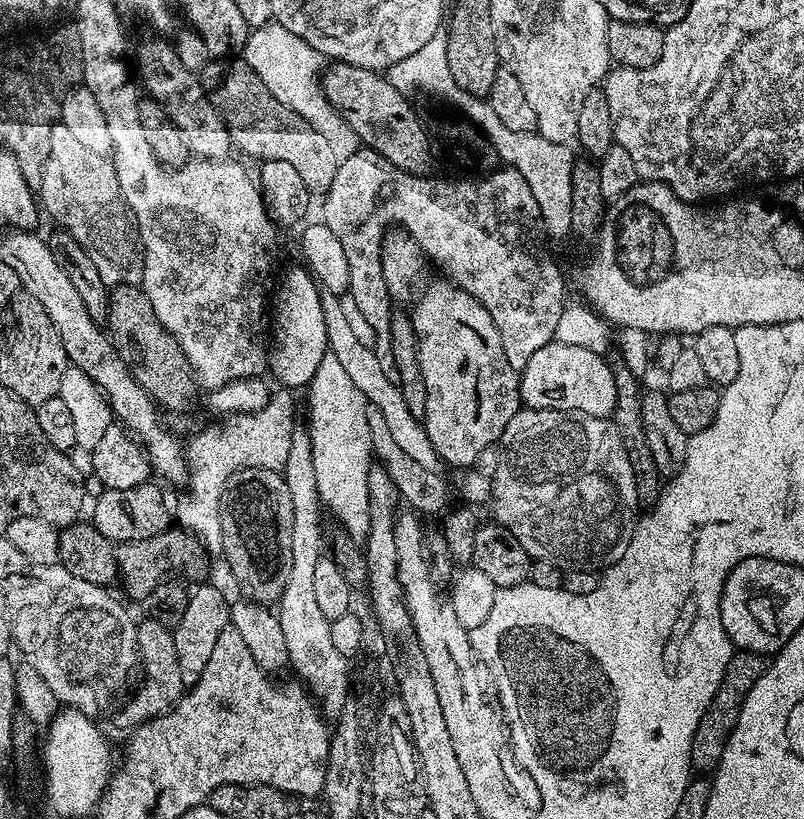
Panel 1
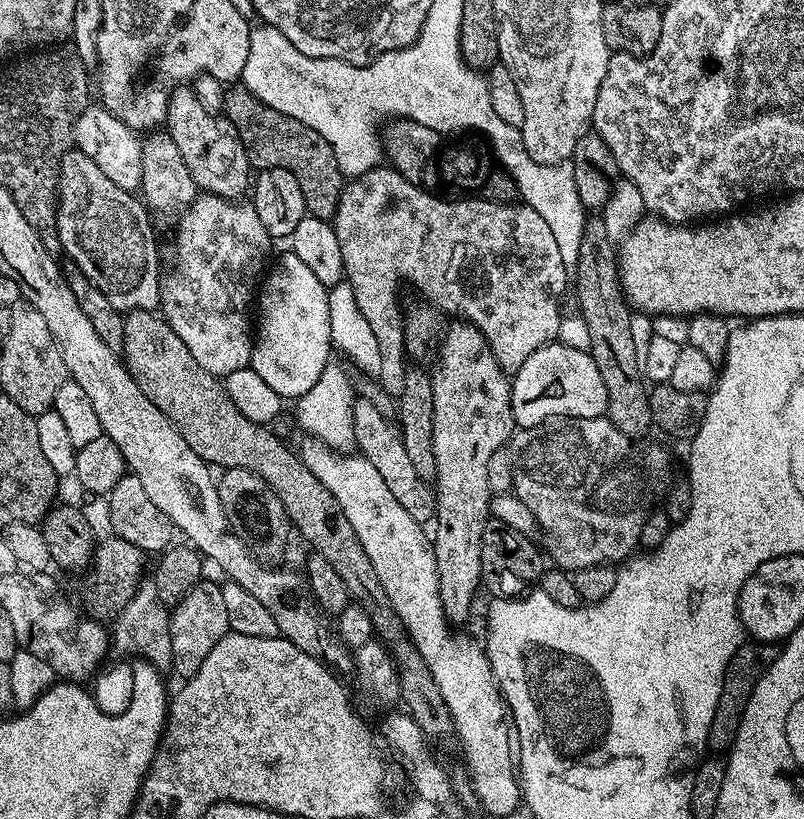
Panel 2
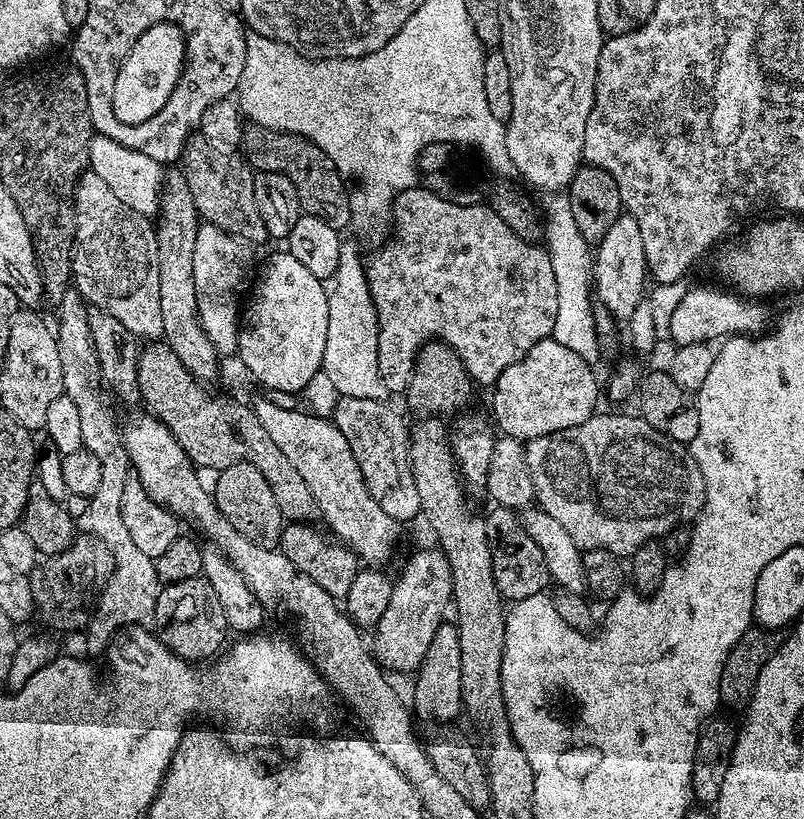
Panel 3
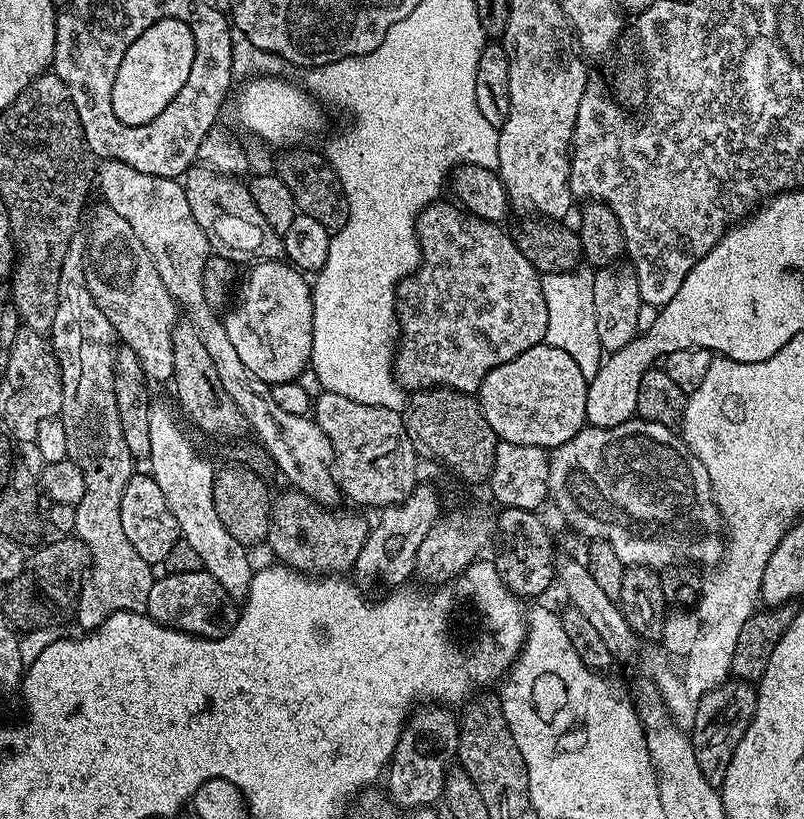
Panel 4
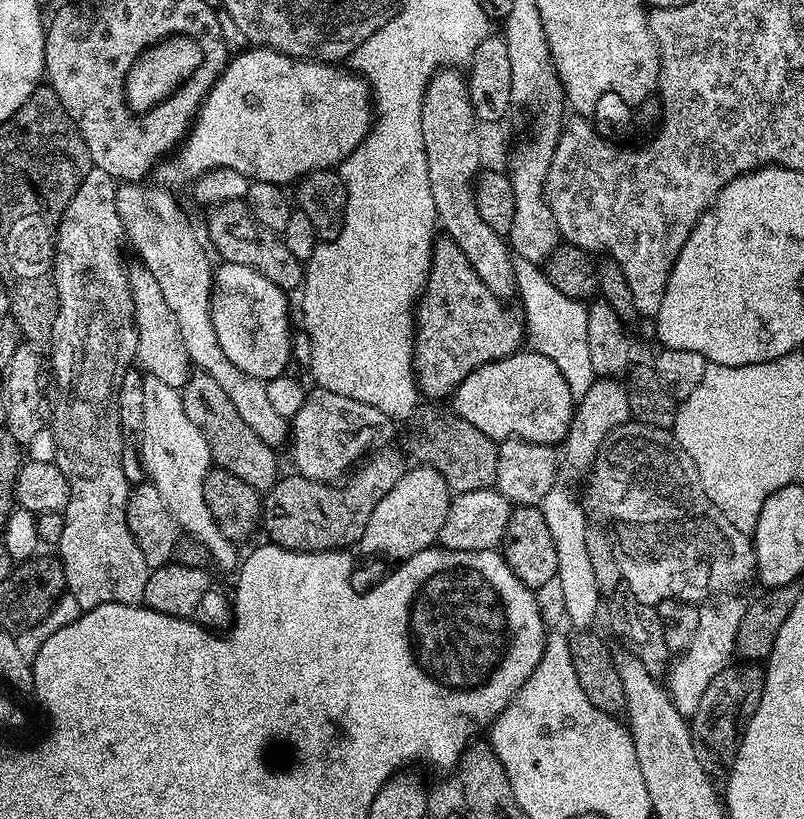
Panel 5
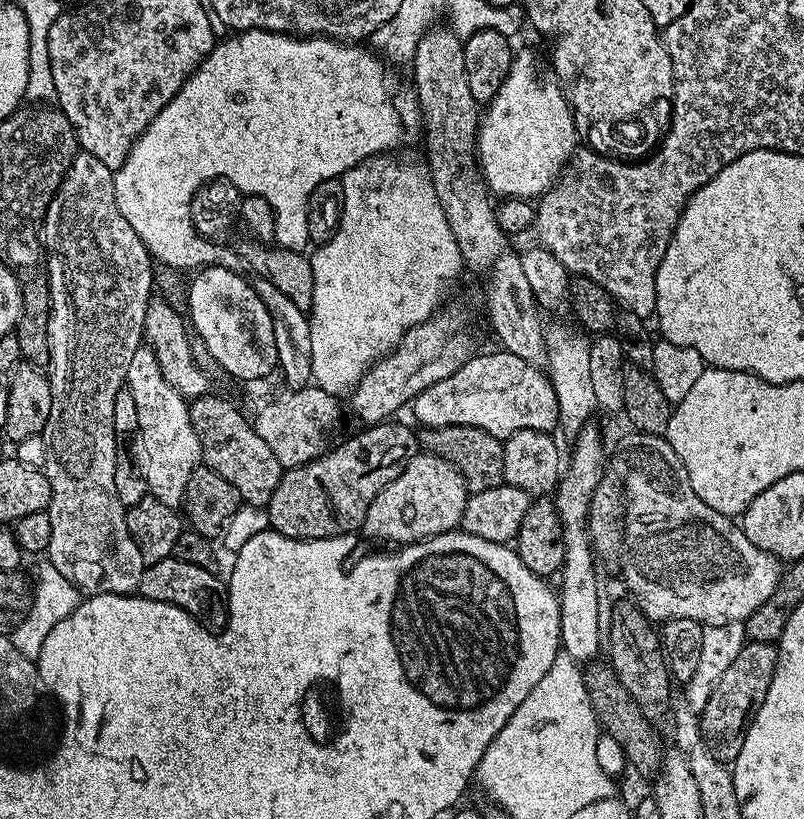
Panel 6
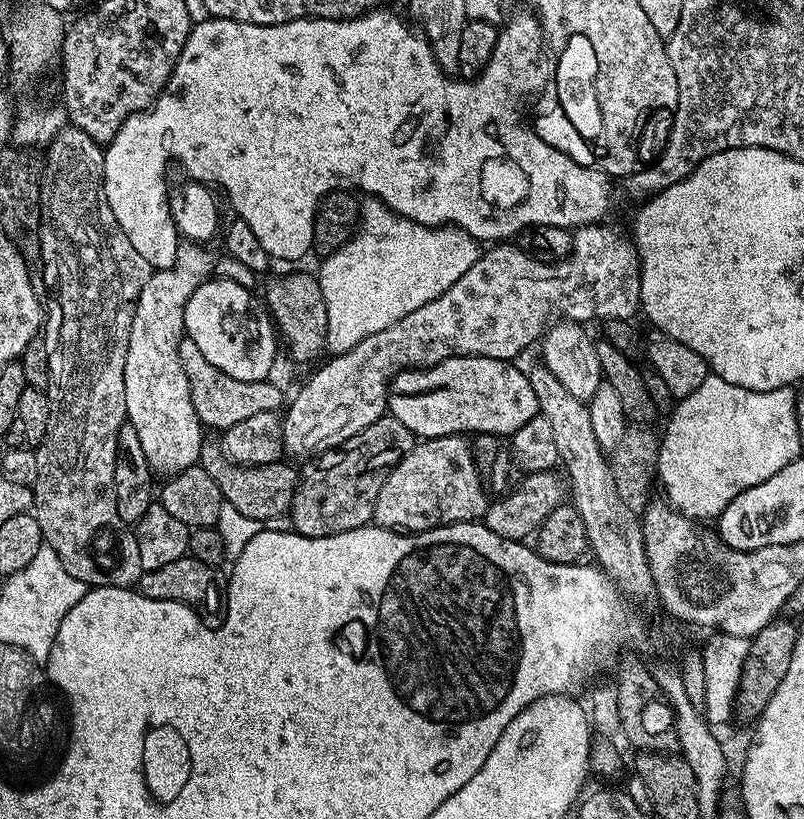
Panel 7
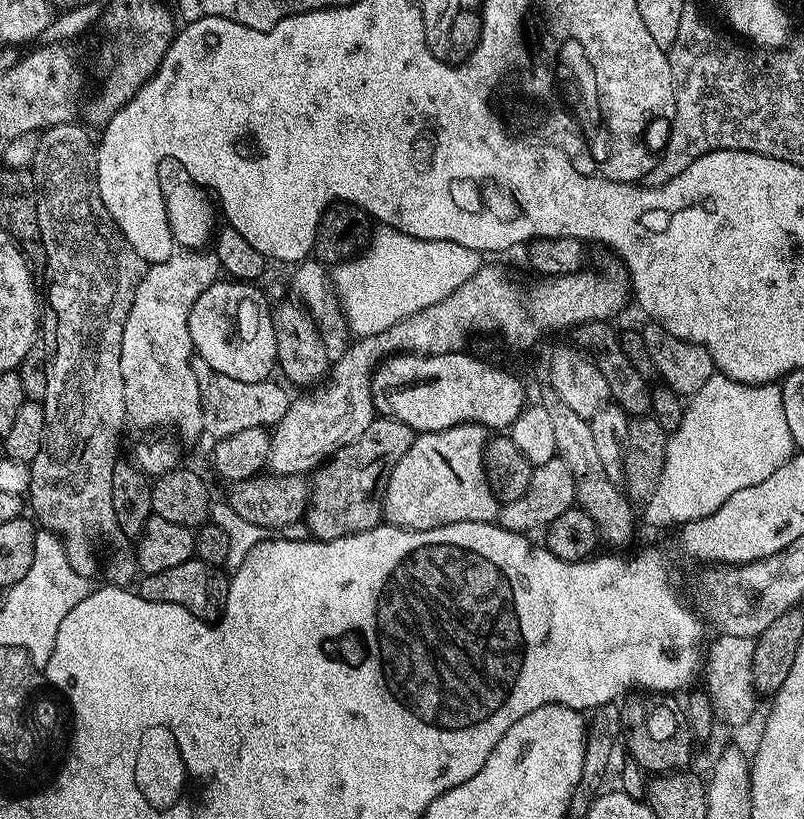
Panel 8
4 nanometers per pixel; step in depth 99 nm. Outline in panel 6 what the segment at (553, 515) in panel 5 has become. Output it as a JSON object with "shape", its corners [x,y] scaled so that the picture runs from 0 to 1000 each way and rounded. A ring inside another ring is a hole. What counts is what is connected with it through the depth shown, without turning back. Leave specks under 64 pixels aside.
{"shape":[[[728,520],[723,527],[716,532],[716,540],[711,543],[709,548],[709,556],[711,558],[705,558],[704,562],[704,579],[698,580],[697,590],[693,591],[692,598],[689,602],[689,614],[692,618],[692,623],[697,629],[697,636],[699,637],[699,647],[701,648],[701,690],[697,692],[694,700],[694,708],[698,708],[697,718],[694,713],[694,726],[697,730],[697,790],[699,792],[700,800],[706,801],[714,807],[718,812],[726,813],[733,808],[740,807],[743,805],[741,801],[745,796],[749,796],[749,764],[746,769],[746,713],[741,709],[741,698],[736,695],[736,689],[739,690],[739,680],[736,676],[736,665],[731,662],[731,619],[734,618],[734,608],[739,603],[739,598],[744,593],[744,589],[748,584],[754,580],[754,571],[751,571],[751,542],[746,538],[746,527],[741,523],[736,523],[738,520]]]}

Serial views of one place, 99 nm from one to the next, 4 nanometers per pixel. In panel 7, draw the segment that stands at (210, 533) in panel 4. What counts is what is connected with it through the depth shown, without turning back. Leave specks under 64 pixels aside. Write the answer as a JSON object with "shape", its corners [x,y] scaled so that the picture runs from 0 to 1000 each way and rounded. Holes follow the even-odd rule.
{"shape":[[[231,295],[216,304],[218,322],[213,327],[190,331],[177,354],[169,371],[167,393],[162,400],[162,422],[157,427],[157,509],[158,516],[172,525],[172,536],[177,538],[177,554],[182,554],[182,564],[195,582],[213,584],[226,574],[245,570],[249,559],[249,546],[256,541],[255,524],[241,501],[241,491],[236,486],[234,463],[224,442],[224,416],[230,411],[229,380],[231,371],[246,354],[246,349],[260,341],[266,332],[266,313],[251,298]]]}

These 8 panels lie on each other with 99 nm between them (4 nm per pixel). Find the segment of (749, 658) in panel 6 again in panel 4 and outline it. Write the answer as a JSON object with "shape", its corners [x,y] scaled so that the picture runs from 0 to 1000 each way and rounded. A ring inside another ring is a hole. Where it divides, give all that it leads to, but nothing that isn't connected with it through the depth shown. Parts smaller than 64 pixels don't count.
{"shape":[[[907,828],[892,840],[879,841],[873,857],[868,857],[866,875],[858,882],[858,902],[863,926],[868,926],[873,945],[878,945],[878,955],[899,958],[903,940],[908,940],[908,926],[913,926],[913,916],[918,916],[923,896],[928,896],[938,877],[942,849],[942,841],[932,832]]]}

